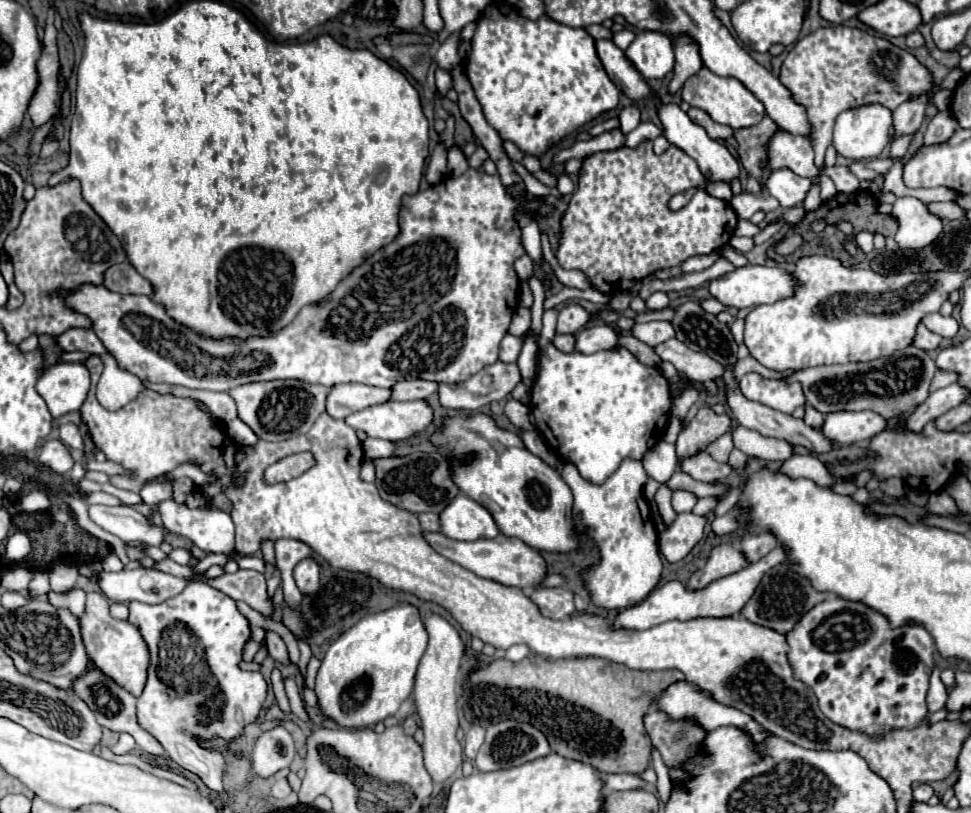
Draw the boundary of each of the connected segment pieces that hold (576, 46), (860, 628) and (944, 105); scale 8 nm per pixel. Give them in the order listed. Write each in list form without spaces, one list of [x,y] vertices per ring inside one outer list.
[[[490,3],[476,21],[476,31],[470,43],[472,49],[468,53],[464,71],[472,83],[476,99],[482,105],[484,117],[504,141],[512,141],[526,155],[544,155],[566,135],[596,119],[600,113],[618,107],[620,91],[602,69],[602,63],[596,55],[596,41],[586,33],[586,29],[566,27],[546,15],[532,21],[514,9],[508,11],[508,5]]]
[[[828,595],[822,603],[804,613],[784,635],[790,647],[788,663],[792,667],[792,677],[812,689],[828,721],[878,741],[892,729],[916,729],[928,717],[926,693],[934,669],[934,639],[926,629],[918,629],[918,625],[890,629],[886,619],[878,617],[874,609],[866,609],[866,605],[852,601],[838,601],[838,597]]]
[[[938,89],[936,93],[934,93],[934,105],[938,107],[938,111],[948,111],[950,109],[950,97],[952,97],[952,91],[942,91],[942,89]]]

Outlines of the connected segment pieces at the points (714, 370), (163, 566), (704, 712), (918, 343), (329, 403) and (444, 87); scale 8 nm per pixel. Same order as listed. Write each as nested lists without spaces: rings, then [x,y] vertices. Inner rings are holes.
[[[668,339],[664,343],[658,343],[654,347],[656,355],[662,361],[672,363],[680,373],[684,373],[692,383],[710,381],[722,377],[722,365],[716,361],[710,361],[704,353],[690,351],[686,345],[682,345],[678,339]]]
[[[166,559],[166,561],[158,561],[158,563],[154,565],[154,569],[164,571],[164,573],[172,573],[172,575],[178,575],[178,577],[192,577],[192,575],[196,575],[190,567],[178,565],[176,561],[170,561],[170,559]]]
[[[686,681],[670,685],[670,689],[666,689],[662,697],[656,701],[656,707],[668,713],[672,719],[690,717],[698,721],[698,725],[702,725],[708,733],[722,725],[742,725],[742,729],[750,729],[754,737],[762,737],[762,733],[768,733],[752,717],[746,717],[746,713],[738,713],[738,709],[726,709],[724,705],[710,701],[706,693],[690,689]]]
[[[918,325],[918,331],[916,331],[916,337],[914,337],[912,345],[918,347],[918,349],[924,349],[924,351],[930,351],[930,349],[936,349],[940,345],[940,341],[942,341],[940,335],[934,335],[924,325]]]
[[[338,383],[330,387],[330,393],[326,397],[326,411],[334,419],[344,419],[350,413],[378,405],[382,401],[388,401],[386,389],[370,387],[370,385],[358,385],[358,383]]]
[[[437,68],[435,71],[435,81],[437,90],[446,96],[446,93],[453,87],[451,75],[444,70]]]

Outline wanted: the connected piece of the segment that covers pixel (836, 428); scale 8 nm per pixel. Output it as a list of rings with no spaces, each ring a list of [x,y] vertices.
[[[830,413],[824,419],[822,435],[834,443],[848,445],[858,441],[868,441],[878,429],[886,425],[886,419],[878,413]]]

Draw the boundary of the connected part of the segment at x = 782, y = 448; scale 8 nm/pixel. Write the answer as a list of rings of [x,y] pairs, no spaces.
[[[738,427],[734,431],[734,445],[744,451],[746,455],[764,459],[764,461],[776,461],[782,463],[794,455],[794,447],[784,439],[770,439],[762,437],[758,431],[742,429]]]

